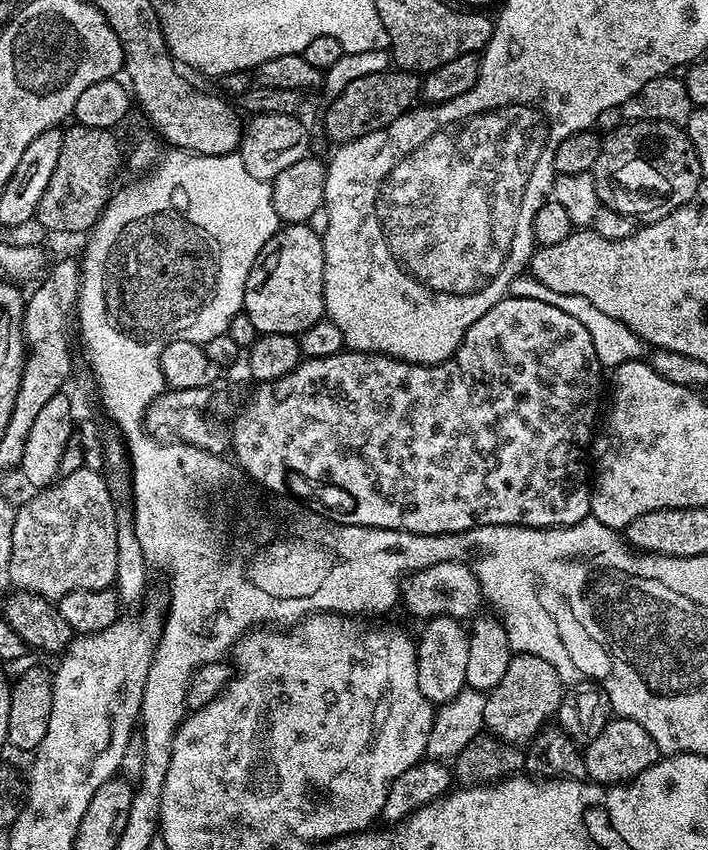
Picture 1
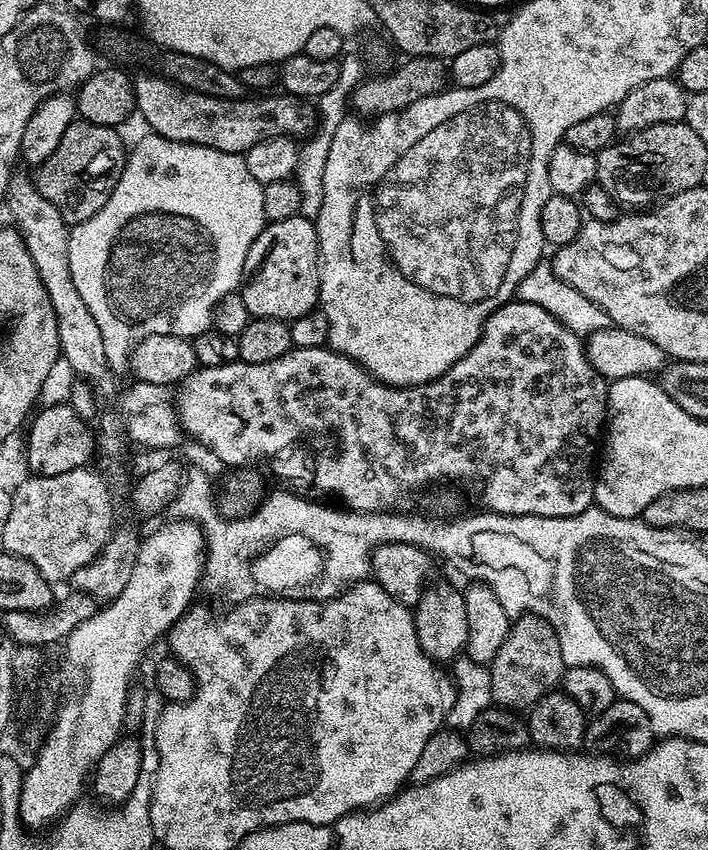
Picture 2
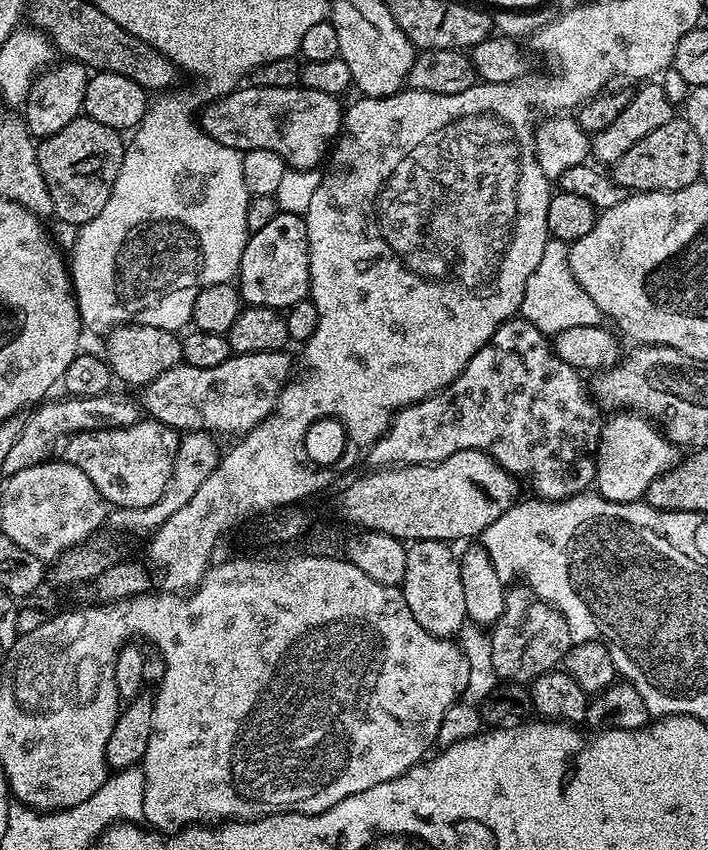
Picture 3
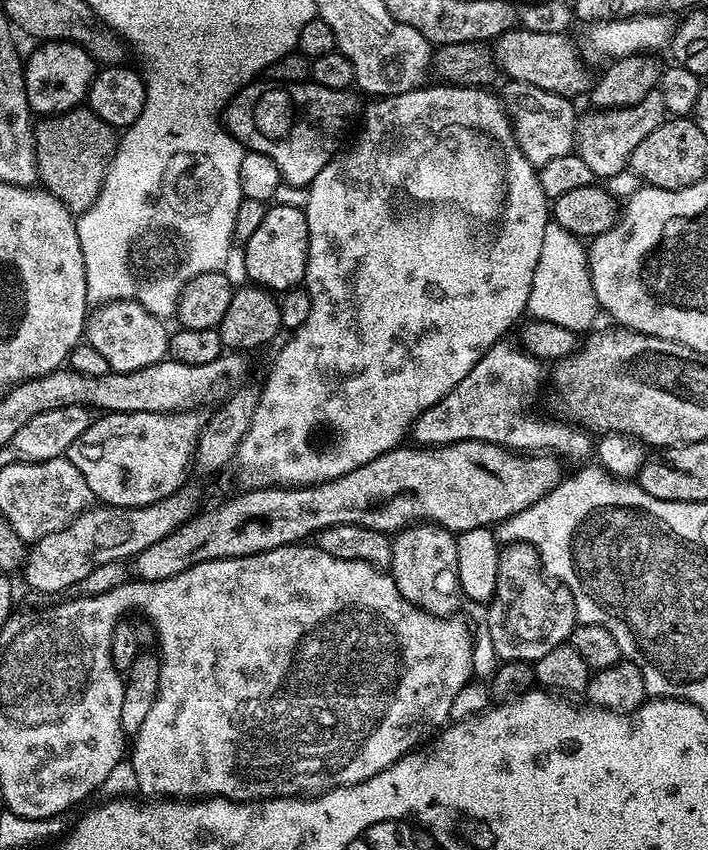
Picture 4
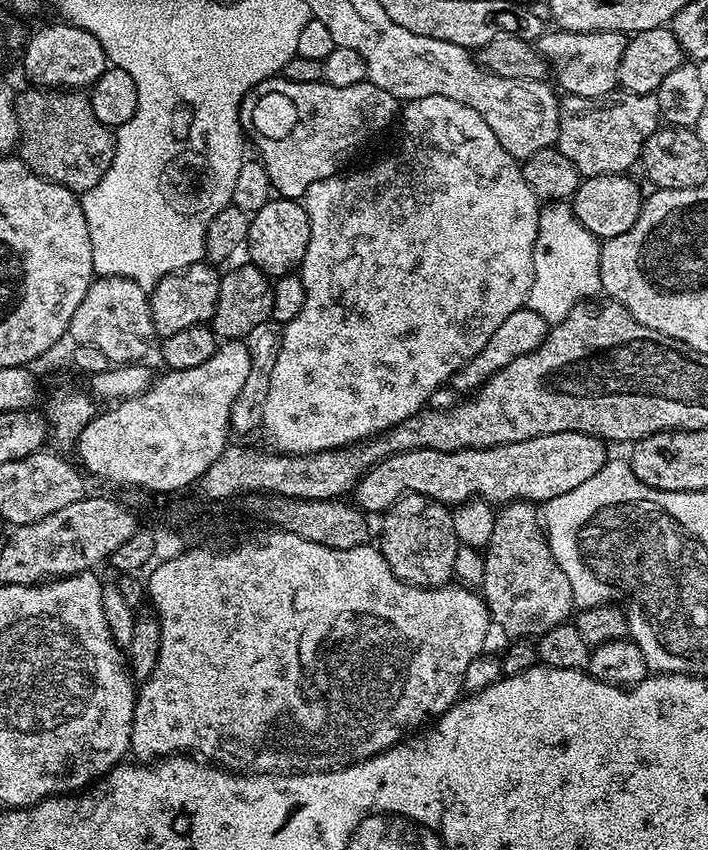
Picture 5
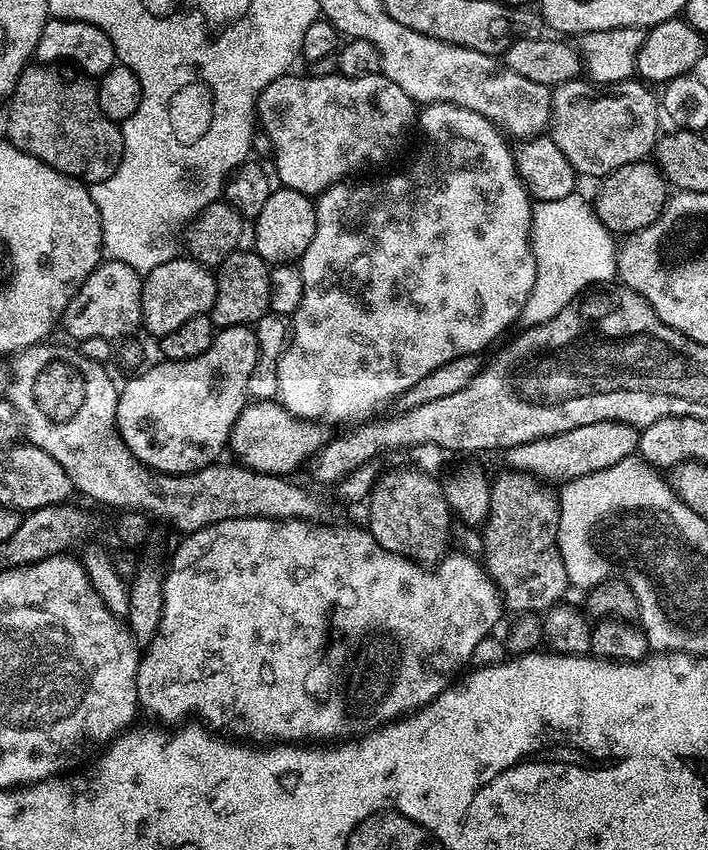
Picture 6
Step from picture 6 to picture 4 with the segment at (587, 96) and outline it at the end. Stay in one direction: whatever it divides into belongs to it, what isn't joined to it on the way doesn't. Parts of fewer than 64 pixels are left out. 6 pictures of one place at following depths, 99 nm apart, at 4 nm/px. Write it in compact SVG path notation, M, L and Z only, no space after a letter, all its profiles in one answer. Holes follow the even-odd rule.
M658 90L646 94L646 98L628 108L614 107L589 111L577 119L574 152L582 158L582 162L586 162L586 166L590 166L593 177L596 178L619 177L620 173L629 167L638 142L642 142L646 134L658 130L658 126L666 119L662 94Z

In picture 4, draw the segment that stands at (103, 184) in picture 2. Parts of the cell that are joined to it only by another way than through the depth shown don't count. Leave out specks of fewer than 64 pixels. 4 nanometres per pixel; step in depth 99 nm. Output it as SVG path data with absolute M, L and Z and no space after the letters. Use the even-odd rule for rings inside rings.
M81 106L71 108L68 112L37 119L34 124L34 135L36 174L44 191L58 198L73 214L85 212L98 198L108 167L112 165L112 159L116 156L117 133L106 122L102 122L102 118L98 118L98 114L94 114L91 108Z

